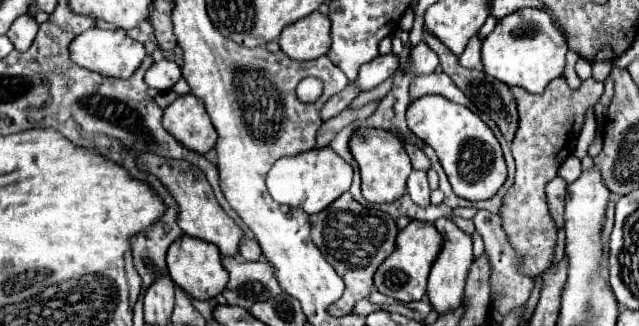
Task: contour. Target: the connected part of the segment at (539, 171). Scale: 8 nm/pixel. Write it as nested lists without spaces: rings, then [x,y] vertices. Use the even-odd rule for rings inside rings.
[[[556,78],[550,82],[544,94],[530,94],[522,88],[510,88],[510,92],[514,94],[518,106],[518,130],[512,140],[516,180],[506,196],[500,216],[506,232],[510,234],[510,242],[514,242],[514,248],[526,258],[522,272],[536,278],[552,264],[556,244],[556,224],[548,212],[544,186],[556,176],[560,164],[574,152],[576,140],[586,120],[586,110],[596,106],[604,86],[596,80],[586,80],[580,88],[572,90],[564,78]]]

